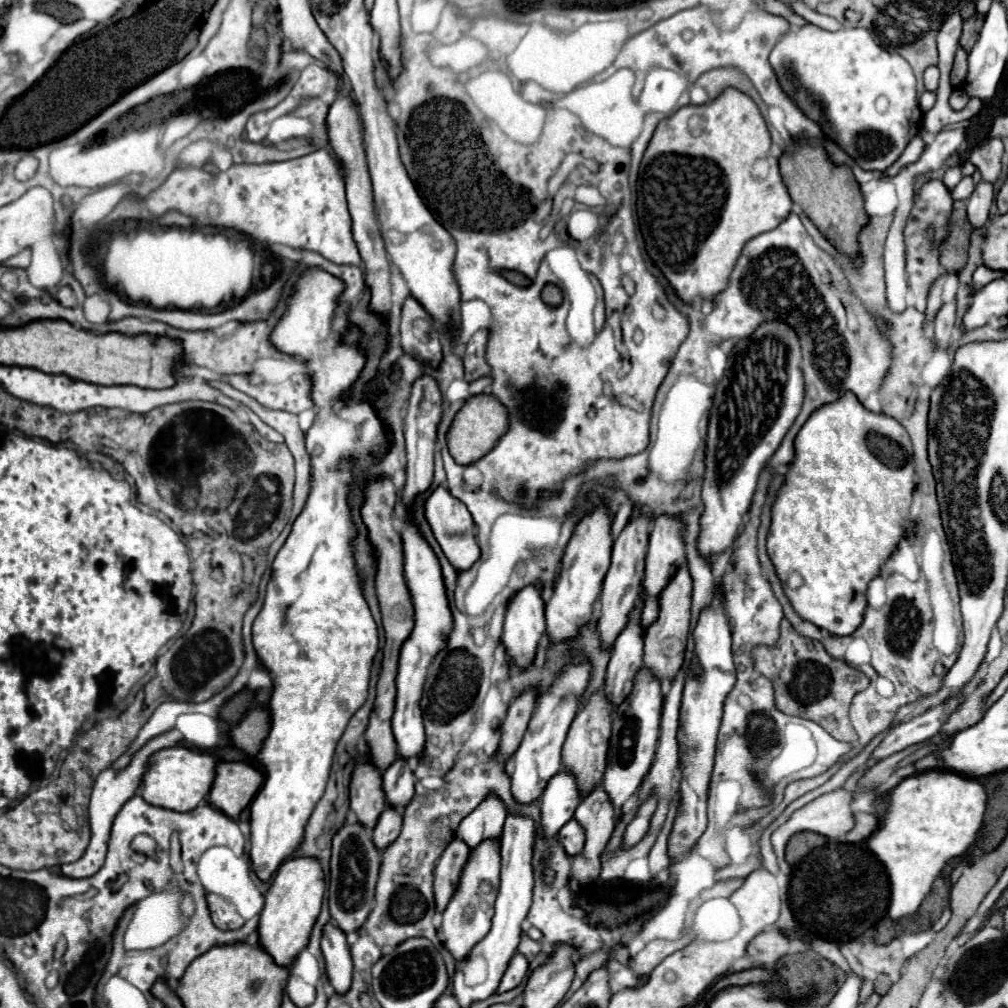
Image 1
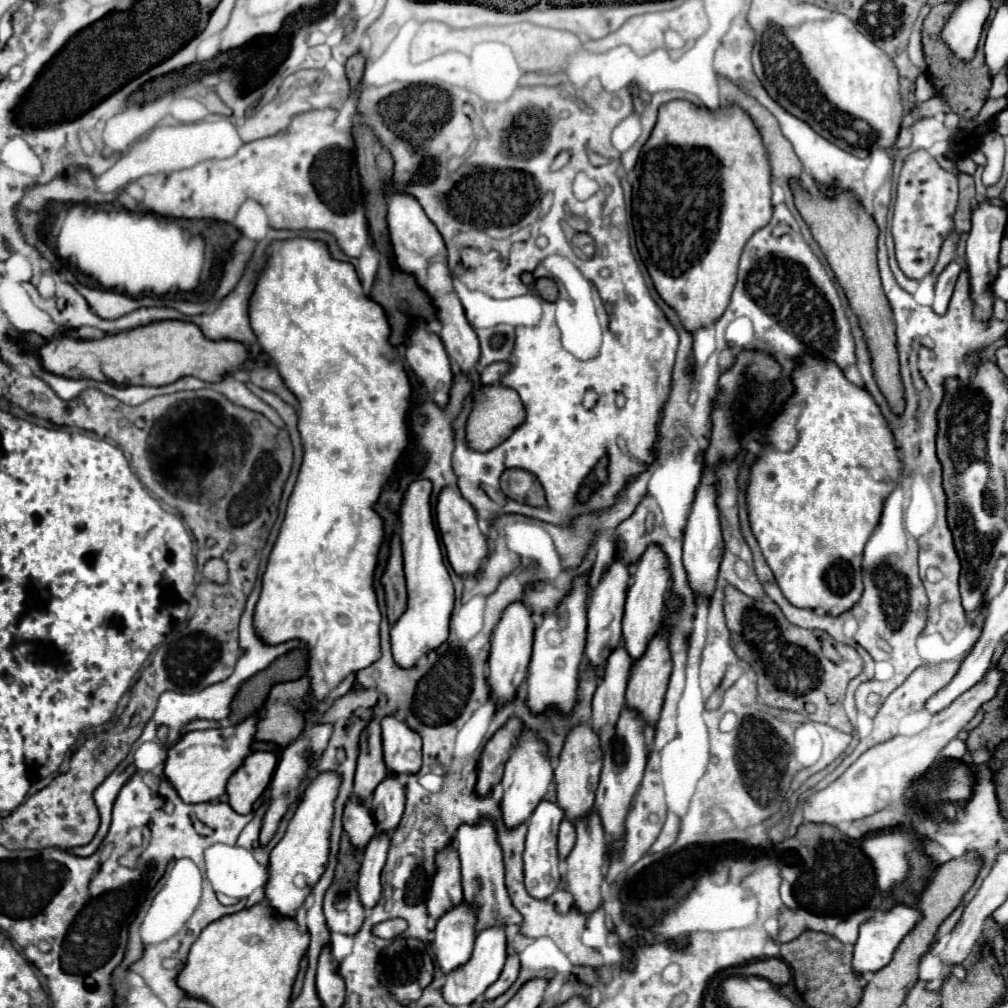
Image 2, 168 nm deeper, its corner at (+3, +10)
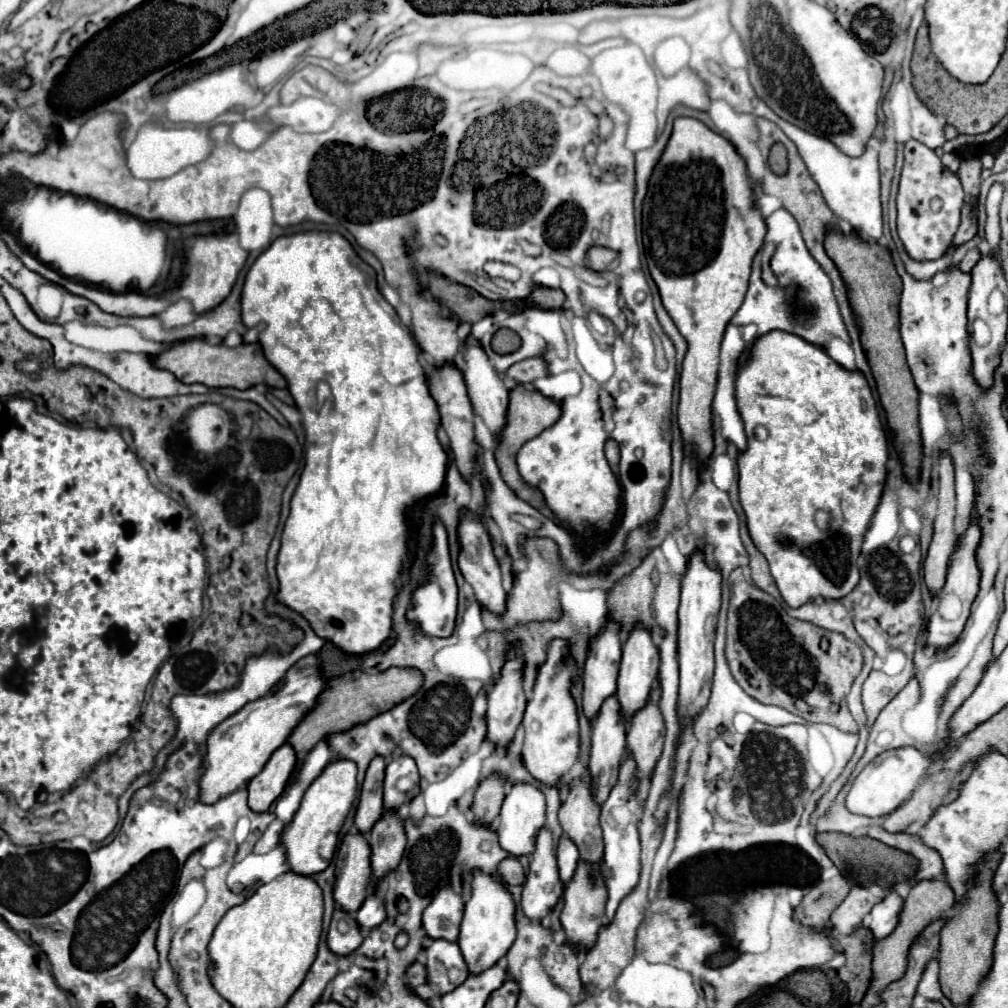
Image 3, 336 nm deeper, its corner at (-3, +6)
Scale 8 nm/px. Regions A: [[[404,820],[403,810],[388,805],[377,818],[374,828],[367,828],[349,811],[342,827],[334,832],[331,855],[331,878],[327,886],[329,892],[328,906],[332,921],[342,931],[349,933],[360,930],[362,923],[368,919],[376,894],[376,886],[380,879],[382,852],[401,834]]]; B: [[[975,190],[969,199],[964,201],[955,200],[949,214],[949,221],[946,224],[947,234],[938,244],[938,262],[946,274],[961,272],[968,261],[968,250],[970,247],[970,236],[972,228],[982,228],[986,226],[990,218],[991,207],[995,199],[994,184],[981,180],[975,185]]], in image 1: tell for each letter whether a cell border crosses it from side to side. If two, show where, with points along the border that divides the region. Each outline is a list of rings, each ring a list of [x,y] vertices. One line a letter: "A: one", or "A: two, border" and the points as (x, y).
A: two, border (372, 828), (372, 841), (381, 852)
B: two, border (966, 200), (965, 212), (972, 227)

